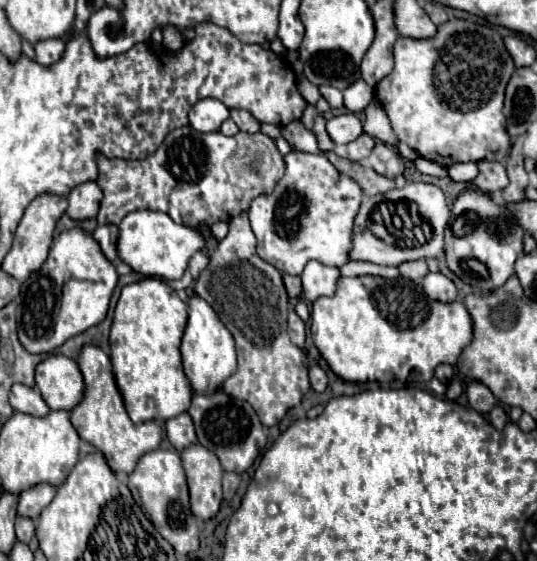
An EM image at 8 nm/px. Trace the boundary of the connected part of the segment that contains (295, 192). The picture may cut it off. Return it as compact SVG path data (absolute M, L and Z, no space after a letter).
M289 152L283 156L285 174L271 194L261 194L249 206L251 228L257 236L257 254L285 274L301 274L309 260L343 266L351 248L353 218L361 202L355 180L341 176L323 154Z

